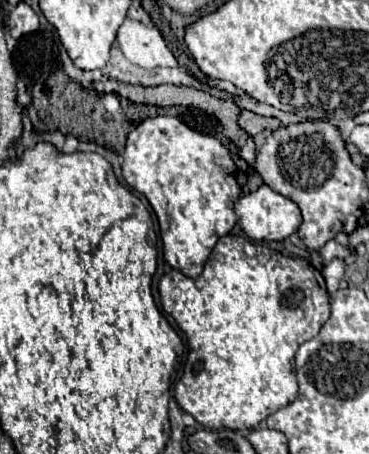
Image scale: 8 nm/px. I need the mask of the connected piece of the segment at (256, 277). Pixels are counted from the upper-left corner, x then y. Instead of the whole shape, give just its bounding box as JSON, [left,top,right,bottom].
[159,235,329,431]

